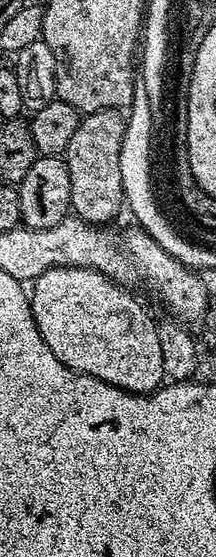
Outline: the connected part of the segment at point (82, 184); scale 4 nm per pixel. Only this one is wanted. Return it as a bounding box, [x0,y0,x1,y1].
[65,109,127,225]

